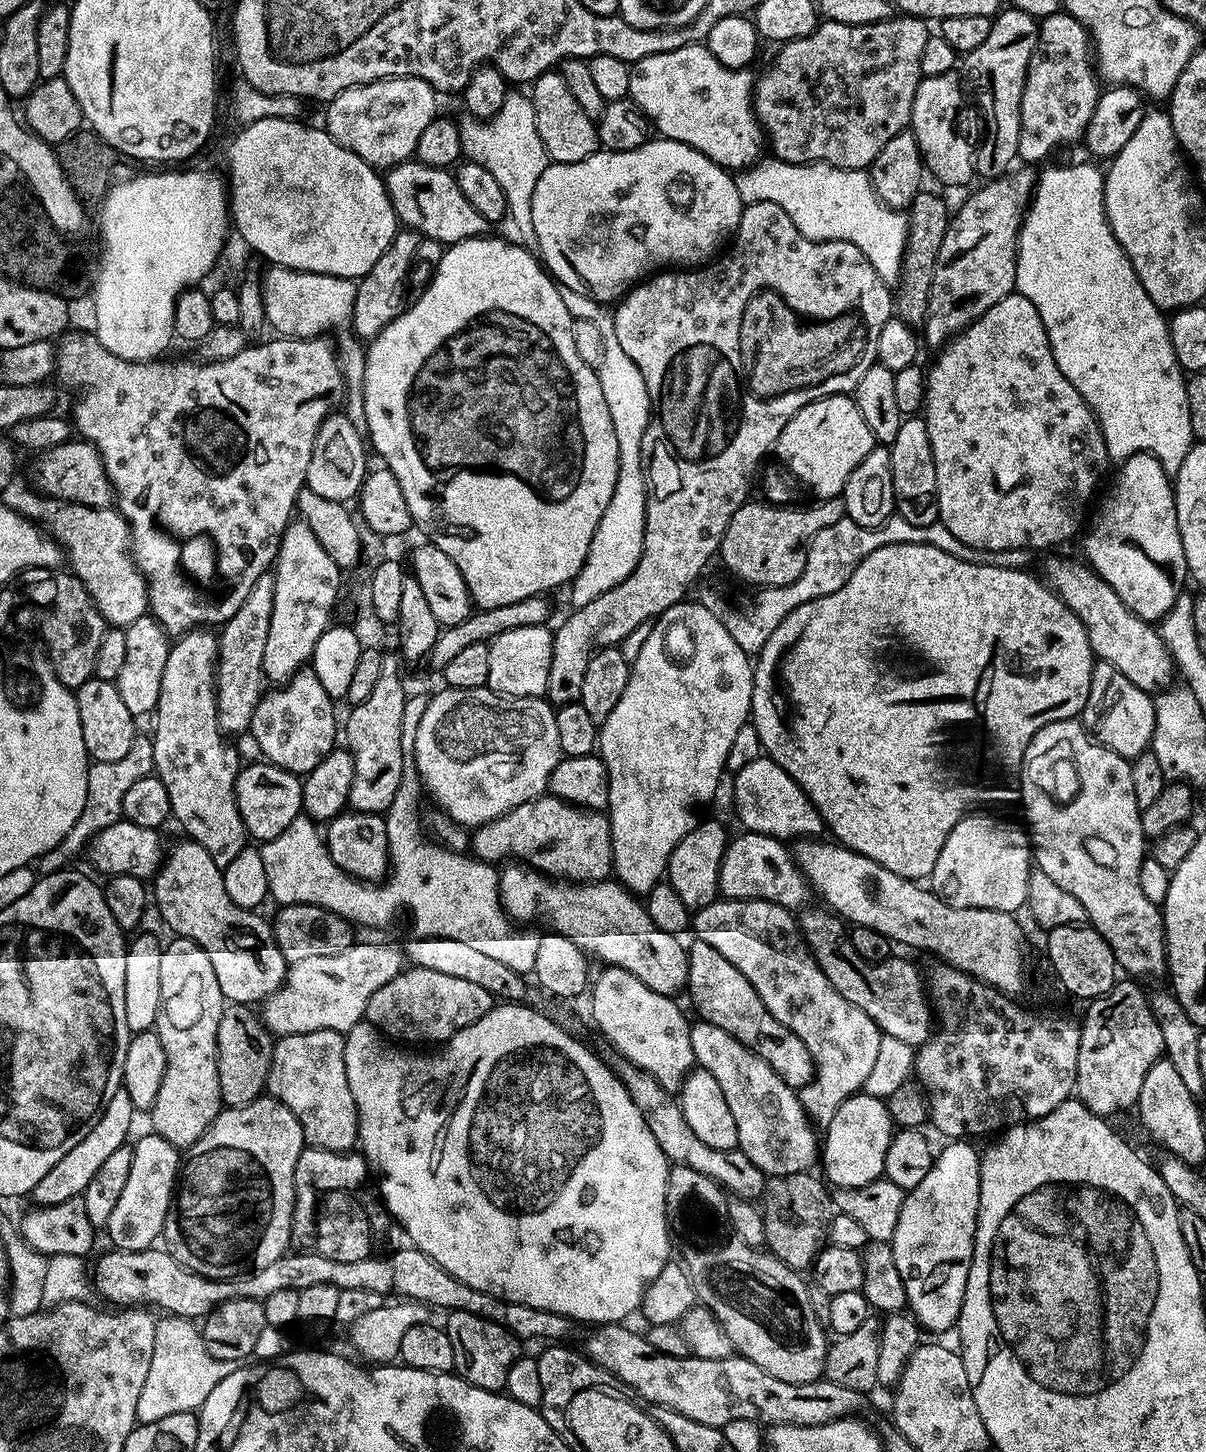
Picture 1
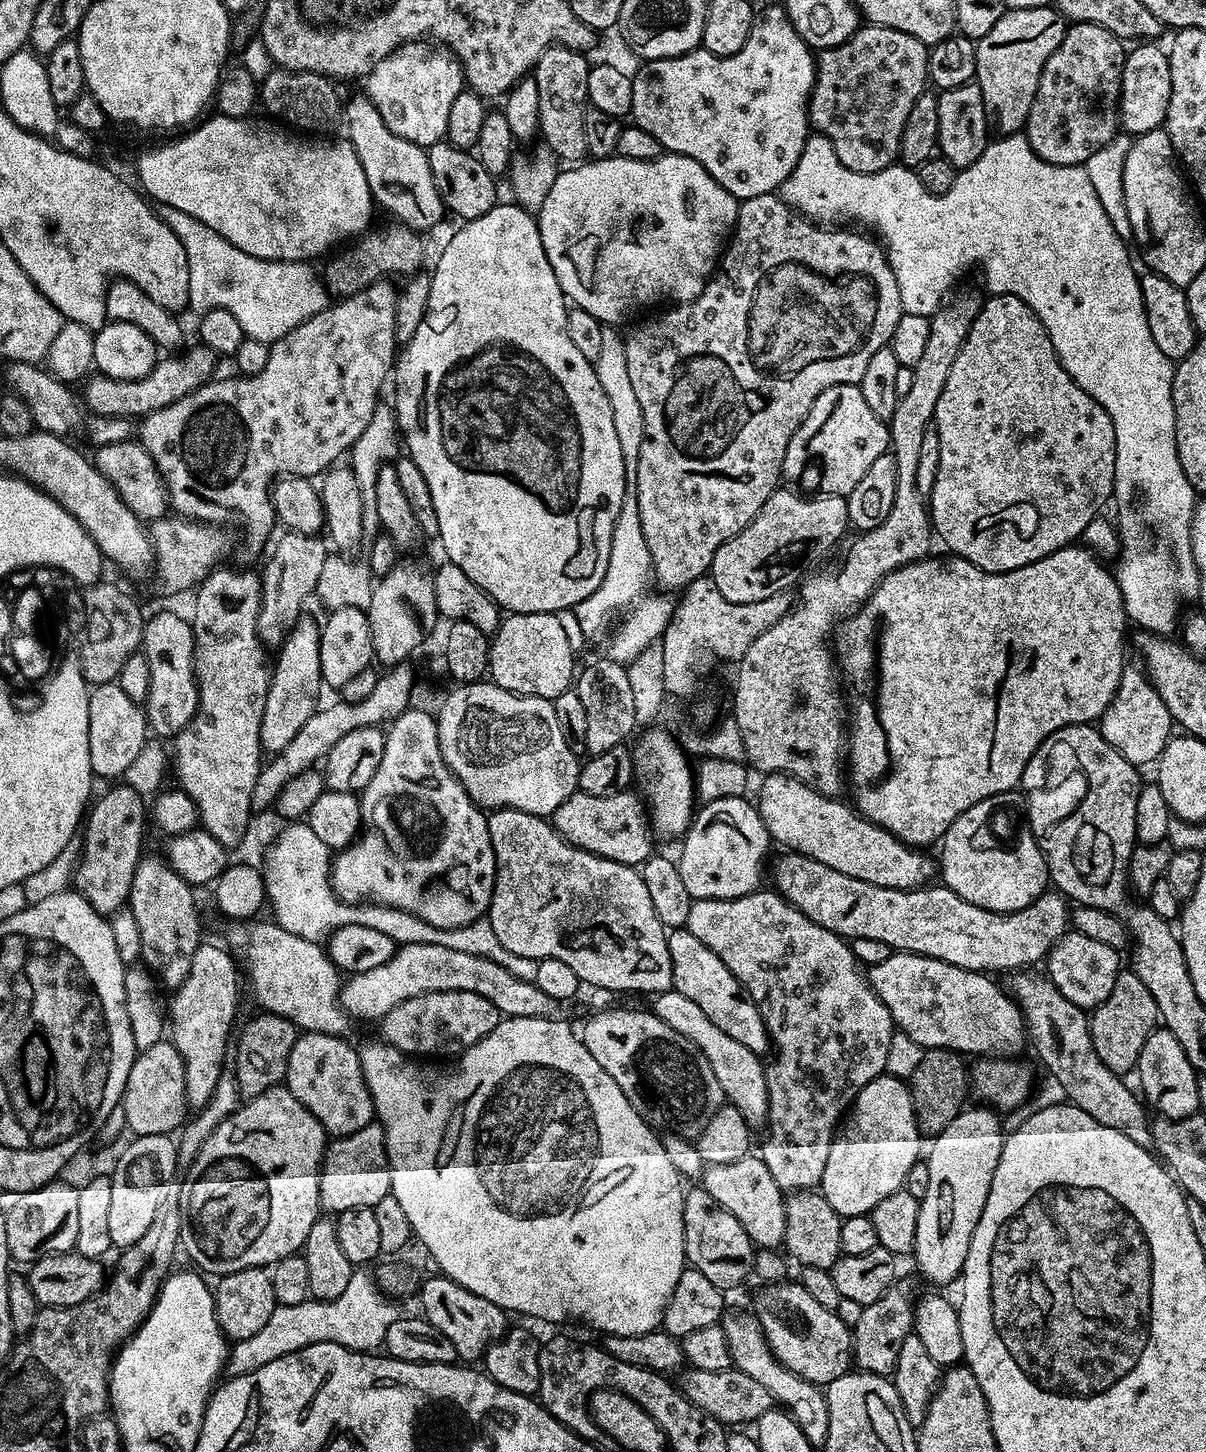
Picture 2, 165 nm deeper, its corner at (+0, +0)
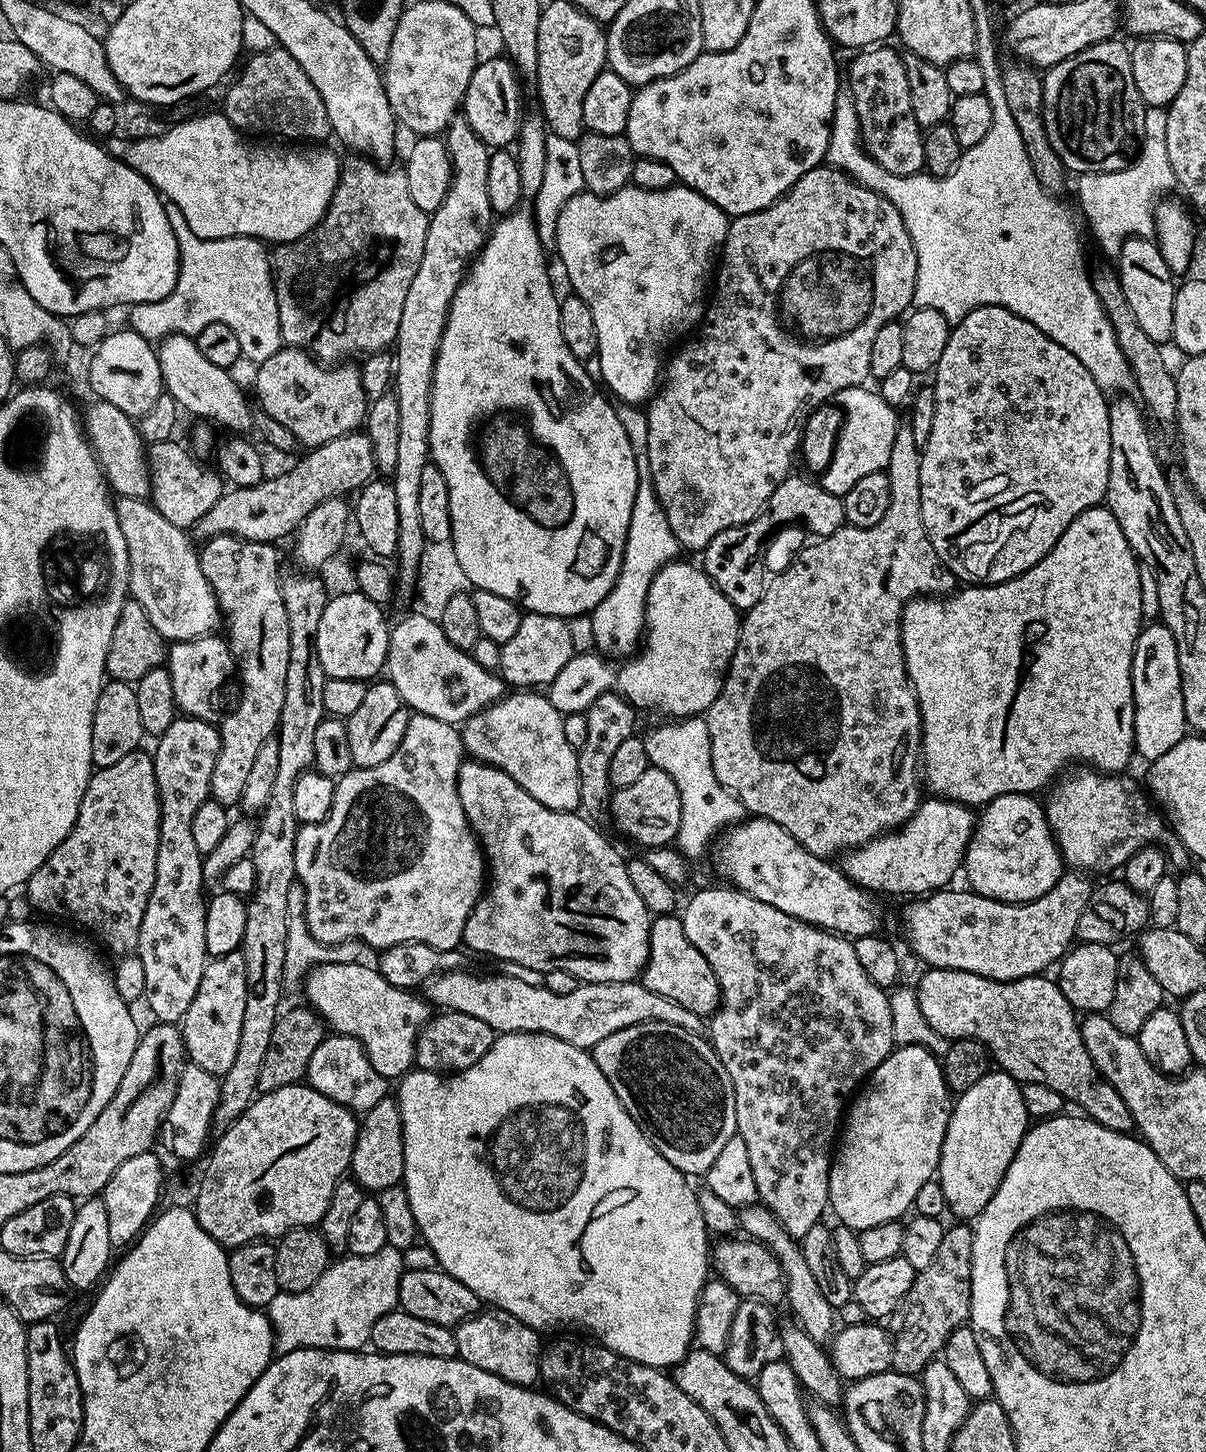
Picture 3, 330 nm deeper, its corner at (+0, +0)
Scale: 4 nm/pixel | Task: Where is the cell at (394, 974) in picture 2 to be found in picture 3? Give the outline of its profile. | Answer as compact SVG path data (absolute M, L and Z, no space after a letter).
M457 970L455 972L441 972L440 975L428 981L426 985L426 999L429 1005L437 1009L450 1012L470 1014L473 1018L482 1018L486 1026L490 1026L497 1034L505 1032L541 1032L550 1034L554 1038L562 1038L562 1042L570 1042L570 1046L590 1050L602 1038L614 1034L618 1030L626 1030L626 1026L634 1026L642 1022L670 1022L674 1026L682 1026L682 1030L700 1032L702 1018L686 1006L678 1006L678 1002L670 1002L670 998L662 998L662 994L654 994L643 982L627 980L626 982L614 982L613 984L589 984L581 983L571 994L554 994L554 990L540 986L530 986L521 982L518 978L510 978L503 974L497 976L479 976L469 970Z

